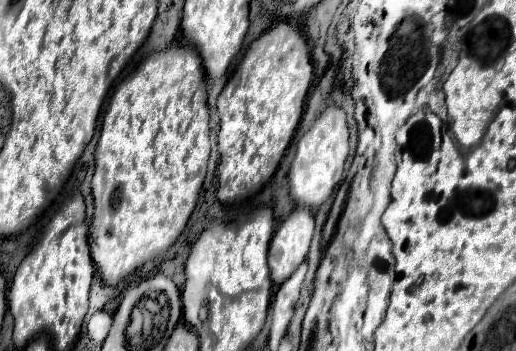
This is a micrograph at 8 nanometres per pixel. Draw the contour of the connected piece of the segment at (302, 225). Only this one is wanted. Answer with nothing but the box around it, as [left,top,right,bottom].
[268,207,314,285]

